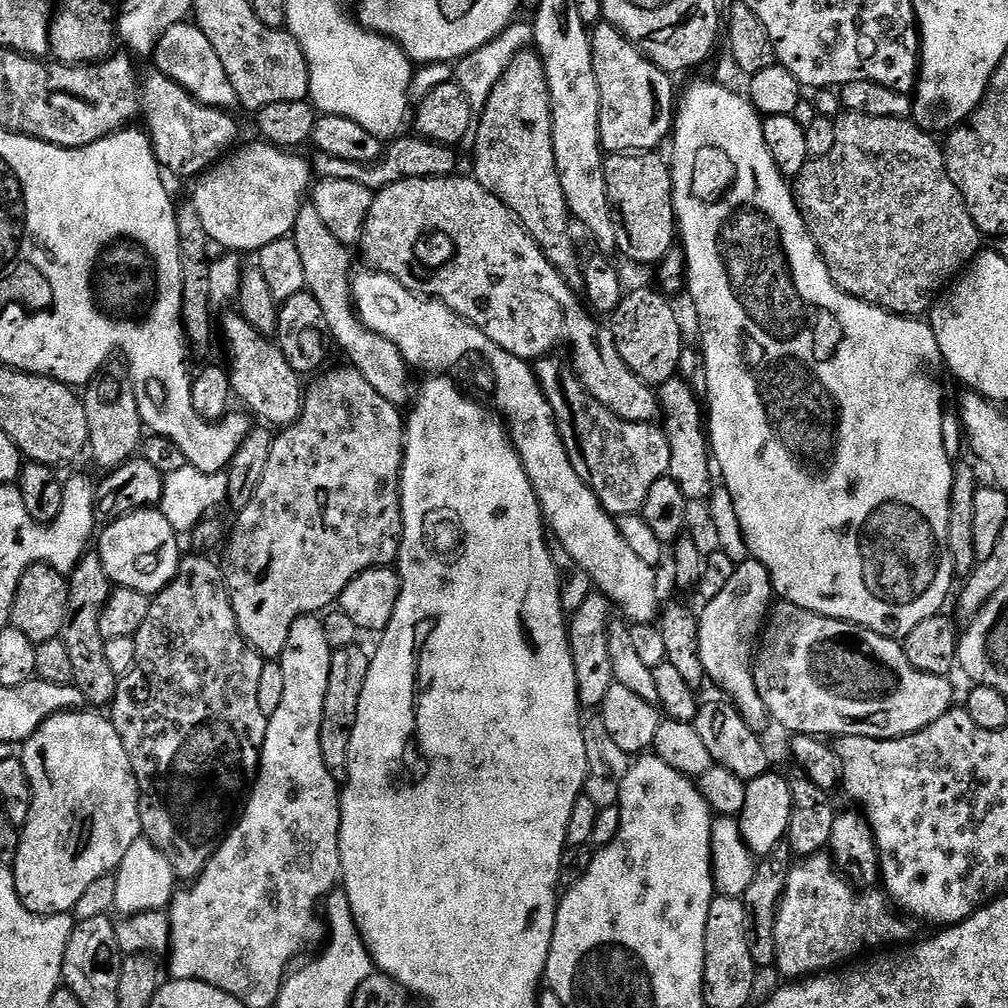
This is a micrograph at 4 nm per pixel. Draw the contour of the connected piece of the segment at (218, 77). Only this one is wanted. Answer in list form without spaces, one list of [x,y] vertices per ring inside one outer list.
[[[185,22],[178,26],[170,26],[170,30],[166,30],[166,34],[156,43],[155,60],[158,71],[163,76],[168,76],[178,86],[185,88],[199,104],[225,110],[237,107],[234,86],[227,78],[222,61],[206,38],[206,34],[195,23]]]

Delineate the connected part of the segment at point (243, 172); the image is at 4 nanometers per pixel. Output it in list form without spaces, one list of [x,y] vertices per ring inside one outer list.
[[[262,140],[239,147],[229,153],[217,165],[199,177],[192,203],[196,206],[202,220],[204,230],[211,243],[224,247],[225,251],[241,254],[240,252],[259,252],[262,246],[270,242],[285,239],[292,231],[294,222],[305,203],[311,189],[314,173],[309,161],[295,153],[279,150]]]

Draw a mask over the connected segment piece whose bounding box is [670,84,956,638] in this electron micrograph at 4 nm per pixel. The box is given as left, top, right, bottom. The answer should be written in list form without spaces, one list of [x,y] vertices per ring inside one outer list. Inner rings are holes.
[[[692,84],[684,92],[684,97],[679,97],[678,107],[674,112],[674,127],[670,133],[670,145],[672,144],[672,156],[670,155],[670,167],[672,169],[672,197],[674,198],[674,210],[676,211],[676,222],[678,225],[678,240],[682,245],[684,261],[688,263],[686,273],[686,292],[693,296],[694,303],[698,306],[698,314],[701,315],[701,336],[699,347],[702,349],[702,367],[706,370],[707,381],[709,382],[709,394],[706,397],[706,431],[710,441],[710,452],[714,457],[715,467],[720,467],[720,472],[724,475],[722,480],[723,487],[728,488],[733,496],[734,509],[738,514],[738,522],[741,523],[742,534],[745,536],[746,546],[748,547],[749,557],[757,560],[766,570],[772,579],[772,591],[781,601],[802,606],[811,612],[817,612],[820,616],[829,616],[835,620],[845,620],[851,624],[860,624],[863,628],[874,630],[883,636],[893,638],[903,638],[918,626],[918,622],[923,622],[925,618],[941,615],[944,603],[948,600],[948,591],[952,588],[954,573],[952,571],[952,559],[950,558],[950,546],[946,542],[946,530],[949,529],[950,520],[950,494],[954,486],[954,460],[948,457],[948,448],[944,445],[944,392],[940,389],[940,384],[927,372],[926,369],[932,363],[940,360],[938,342],[934,338],[934,330],[931,323],[925,322],[920,318],[910,316],[895,316],[893,312],[887,312],[881,308],[876,308],[872,304],[862,302],[850,294],[843,292],[838,285],[830,278],[830,270],[826,270],[826,262],[821,258],[820,252],[816,248],[814,238],[809,234],[808,227],[804,225],[804,220],[800,216],[800,211],[796,205],[796,198],[789,181],[774,166],[774,158],[770,158],[770,150],[766,146],[764,137],[764,120],[759,112],[752,106],[752,101],[747,95],[731,92],[728,88],[723,88],[720,84]]]

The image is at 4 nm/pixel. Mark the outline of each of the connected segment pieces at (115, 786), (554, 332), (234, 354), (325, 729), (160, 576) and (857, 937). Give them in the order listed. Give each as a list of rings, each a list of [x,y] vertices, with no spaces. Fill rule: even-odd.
[[[73,710],[71,712],[59,712],[50,717],[34,734],[25,740],[22,745],[22,759],[26,766],[26,774],[30,778],[32,787],[32,805],[30,806],[30,818],[25,822],[23,831],[20,833],[20,849],[18,858],[14,865],[16,878],[16,889],[18,898],[26,910],[30,910],[39,916],[59,916],[68,914],[75,909],[78,898],[98,878],[110,876],[119,868],[122,858],[126,858],[126,850],[134,846],[134,842],[141,839],[142,829],[140,827],[140,788],[134,778],[134,770],[130,766],[130,758],[126,754],[126,746],[122,746],[122,738],[118,738],[118,730],[114,730],[111,719],[107,715],[99,716],[96,710]]]
[[[463,174],[435,176],[434,178],[410,178],[406,182],[394,182],[394,186],[379,189],[373,195],[370,214],[366,218],[366,226],[358,245],[358,251],[364,255],[364,260],[368,263],[365,265],[371,271],[381,272],[398,282],[402,282],[402,286],[406,286],[406,290],[415,292],[418,296],[441,300],[446,306],[450,306],[450,310],[454,310],[459,316],[466,318],[466,322],[478,326],[478,330],[482,330],[482,334],[486,334],[486,338],[490,338],[490,342],[494,342],[494,346],[506,350],[506,354],[514,354],[523,360],[535,362],[551,357],[555,353],[552,352],[555,348],[569,348],[572,351],[570,367],[582,382],[582,386],[595,400],[602,402],[602,406],[606,406],[606,410],[618,414],[618,418],[637,426],[648,426],[655,421],[652,420],[655,416],[657,419],[661,415],[659,395],[654,391],[653,385],[642,382],[642,378],[635,376],[630,370],[630,366],[626,366],[626,362],[622,362],[622,354],[618,354],[618,346],[612,337],[611,327],[604,325],[603,328],[596,321],[599,319],[586,307],[585,301],[578,295],[577,289],[573,288],[565,280],[563,274],[548,261],[546,254],[542,254],[538,242],[534,242],[534,238],[530,238],[528,231],[516,221],[514,213],[502,201],[494,198],[494,194],[490,194],[476,179],[468,177],[467,180]]]
[[[239,311],[232,313],[224,320],[224,340],[228,343],[227,367],[232,377],[232,395],[240,400],[256,416],[261,416],[265,425],[276,430],[283,430],[289,424],[299,420],[304,409],[305,389],[300,388],[301,373],[295,372],[286,362],[279,344],[269,337],[258,334]],[[273,424],[273,425],[272,425]]]
[[[360,646],[338,648],[333,651],[330,662],[330,683],[326,685],[326,702],[322,710],[322,758],[332,775],[347,777],[350,758],[350,738],[354,722],[358,718],[358,702],[362,702],[362,686],[366,686],[366,674],[370,663],[369,653]]]
[[[159,507],[139,508],[137,512],[118,518],[113,524],[103,525],[98,544],[99,540],[98,555],[108,579],[113,585],[130,590],[149,594],[161,592],[175,578],[182,559],[181,537],[174,530],[174,526],[166,522]]]
[[[831,855],[805,856],[799,863],[791,869],[788,881],[785,882],[785,890],[780,897],[780,907],[777,910],[774,926],[774,942],[776,943],[774,967],[785,981],[795,982],[829,970],[836,970],[865,954],[872,954],[889,946],[904,946],[913,939],[913,921],[901,915],[883,891],[853,888],[840,875],[840,869],[837,868]]]

